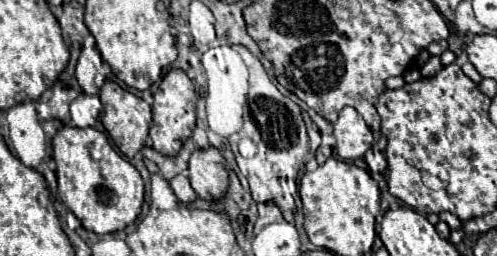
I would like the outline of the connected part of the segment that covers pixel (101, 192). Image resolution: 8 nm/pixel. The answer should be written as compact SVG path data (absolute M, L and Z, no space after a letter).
M63 126L53 138L53 160L57 164L59 198L95 234L113 234L131 226L143 204L143 178L135 166L119 156L107 136L95 128Z

